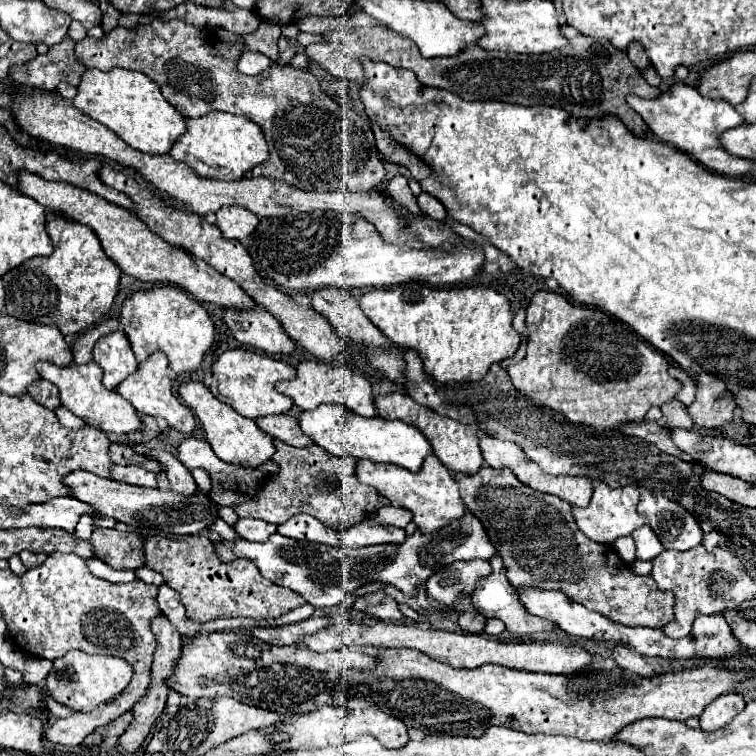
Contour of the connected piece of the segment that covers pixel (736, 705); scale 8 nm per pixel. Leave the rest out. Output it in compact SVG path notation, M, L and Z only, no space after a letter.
M723 694L721 698L713 700L705 712L701 714L701 730L703 732L715 732L725 728L741 710L745 708L745 700L741 694Z

